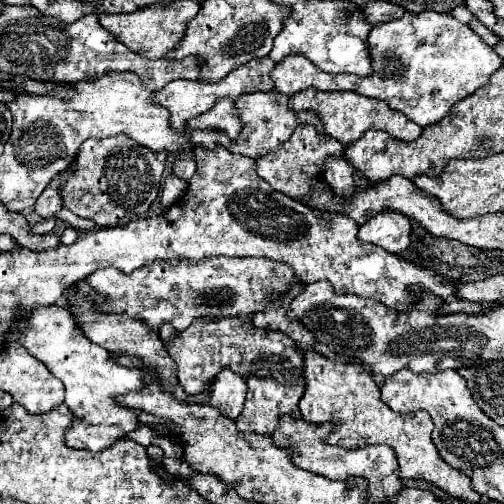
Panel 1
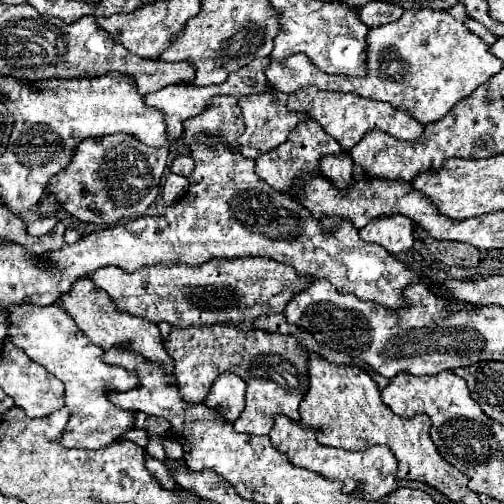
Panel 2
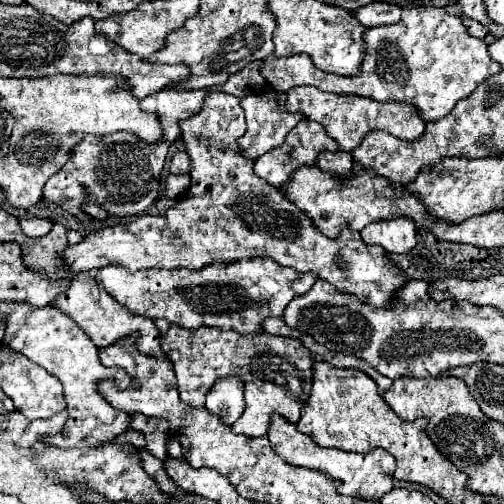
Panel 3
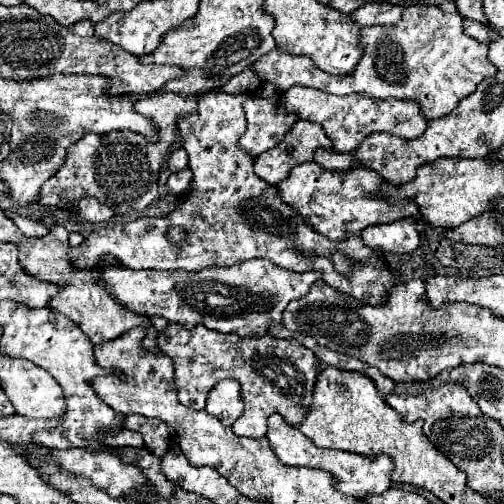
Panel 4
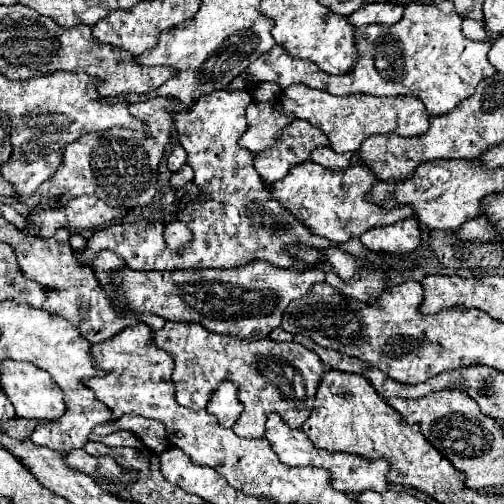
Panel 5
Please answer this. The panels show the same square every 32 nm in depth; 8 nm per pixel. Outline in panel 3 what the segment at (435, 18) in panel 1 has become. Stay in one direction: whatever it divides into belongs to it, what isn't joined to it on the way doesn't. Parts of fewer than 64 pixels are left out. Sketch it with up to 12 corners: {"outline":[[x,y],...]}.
{"outline":[[444,8],[366,28],[356,76],[268,54],[278,92],[408,102],[424,122],[500,72]]}

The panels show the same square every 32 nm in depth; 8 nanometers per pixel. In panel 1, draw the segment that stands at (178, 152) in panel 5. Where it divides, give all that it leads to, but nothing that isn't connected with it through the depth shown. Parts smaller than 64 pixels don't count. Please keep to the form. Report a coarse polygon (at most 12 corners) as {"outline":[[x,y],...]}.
{"outline":[[192,158],[174,162],[176,176],[188,180],[196,172]]}

